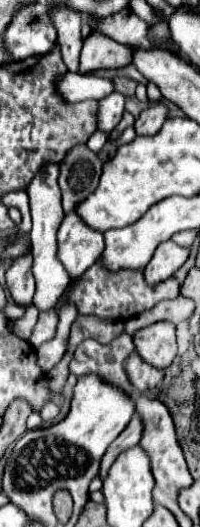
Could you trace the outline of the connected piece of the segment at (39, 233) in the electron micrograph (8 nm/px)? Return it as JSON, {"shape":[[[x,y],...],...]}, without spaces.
{"shape":[[[46,165],[34,179],[30,182],[26,193],[30,195],[30,209],[32,209],[32,231],[30,231],[30,239],[32,239],[32,275],[36,279],[36,293],[34,293],[34,307],[38,311],[48,311],[52,307],[56,307],[58,299],[62,297],[64,289],[70,283],[70,275],[66,273],[64,265],[60,263],[56,251],[58,251],[58,243],[56,243],[56,231],[64,219],[64,211],[60,205],[60,187],[58,187],[58,175],[60,169],[58,165]]]}

